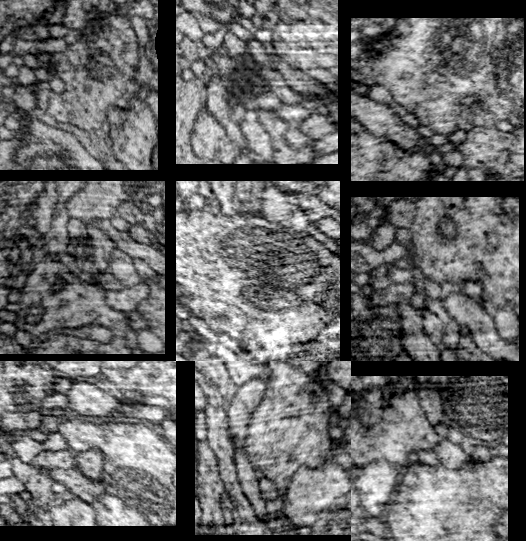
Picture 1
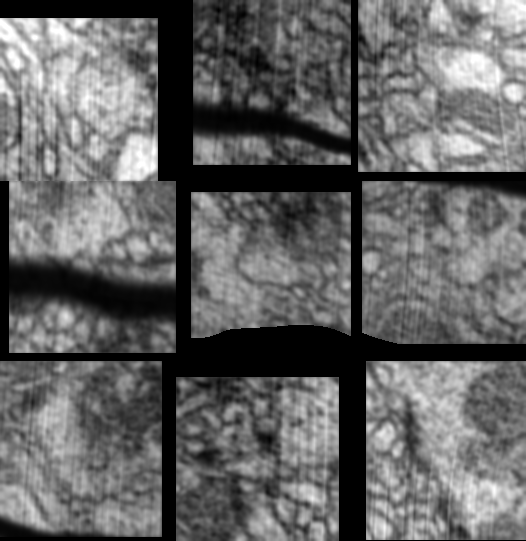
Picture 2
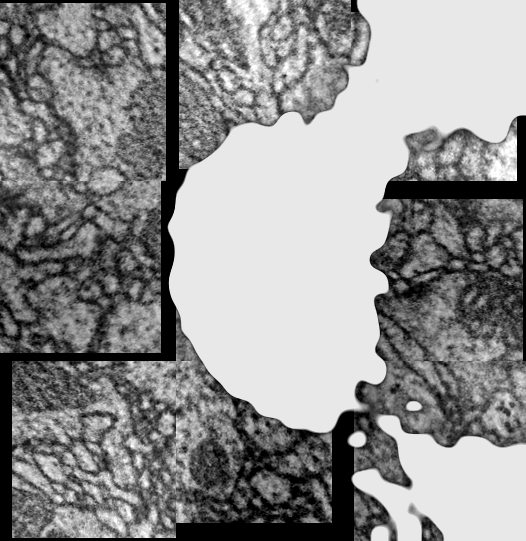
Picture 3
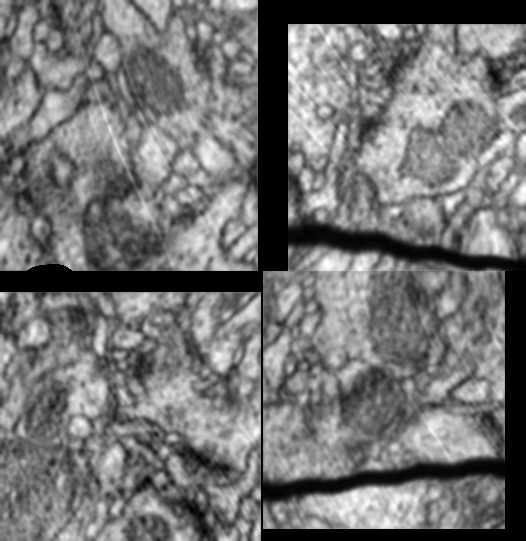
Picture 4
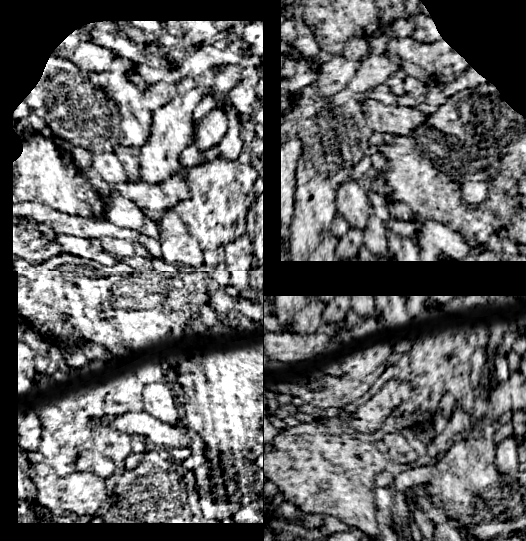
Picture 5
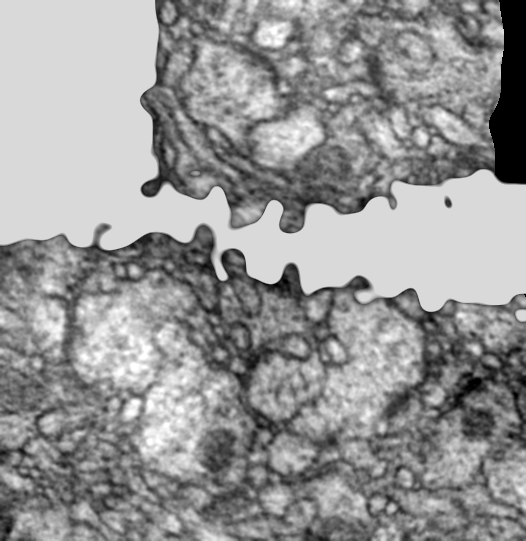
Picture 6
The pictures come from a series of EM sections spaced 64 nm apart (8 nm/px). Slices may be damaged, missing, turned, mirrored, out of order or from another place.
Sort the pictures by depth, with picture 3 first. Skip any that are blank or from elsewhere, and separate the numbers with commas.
3, 6, 1, 2, 5, 4

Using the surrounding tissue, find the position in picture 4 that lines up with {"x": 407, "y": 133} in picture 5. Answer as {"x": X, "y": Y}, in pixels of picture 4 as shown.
{"x": 141, "y": 154}

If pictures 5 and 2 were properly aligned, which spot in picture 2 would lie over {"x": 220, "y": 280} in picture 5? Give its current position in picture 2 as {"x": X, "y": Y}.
{"x": 45, "y": 168}

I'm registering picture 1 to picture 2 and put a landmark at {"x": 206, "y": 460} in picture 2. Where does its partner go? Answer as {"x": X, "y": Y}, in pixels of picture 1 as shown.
{"x": 371, "y": 289}

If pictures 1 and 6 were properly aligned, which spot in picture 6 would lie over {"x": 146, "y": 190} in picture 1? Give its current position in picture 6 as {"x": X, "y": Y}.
{"x": 338, "y": 195}

